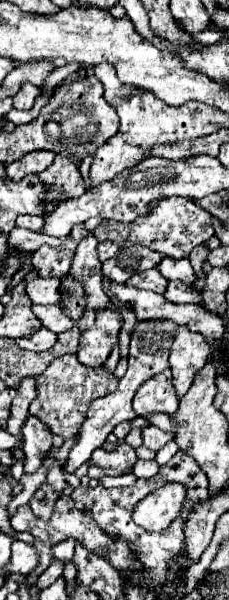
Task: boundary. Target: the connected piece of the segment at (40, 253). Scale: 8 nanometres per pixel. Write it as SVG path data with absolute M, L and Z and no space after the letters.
M85 223L75 225L75 229L71 229L69 233L69 241L65 241L59 247L49 247L43 245L37 251L33 251L31 255L31 263L33 267L39 271L39 277L63 277L73 261L77 243L83 241L89 235L89 231L85 229Z

